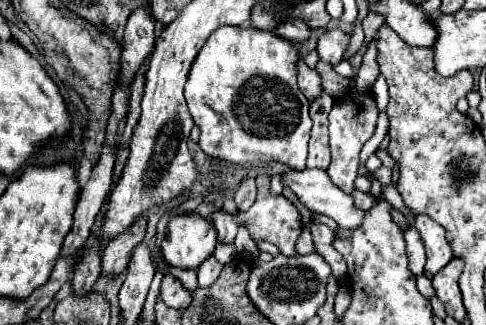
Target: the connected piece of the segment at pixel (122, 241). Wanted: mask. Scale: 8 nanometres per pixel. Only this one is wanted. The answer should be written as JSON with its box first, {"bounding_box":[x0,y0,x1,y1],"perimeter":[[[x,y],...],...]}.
{"bounding_box":[102,217,146,277],"perimeter":[[[140,217],[128,231],[124,231],[124,235],[118,235],[116,239],[112,239],[104,251],[102,251],[102,271],[110,277],[116,277],[120,273],[126,271],[130,253],[134,249],[134,245],[138,245],[144,239],[144,229],[146,229],[146,217]]]}

